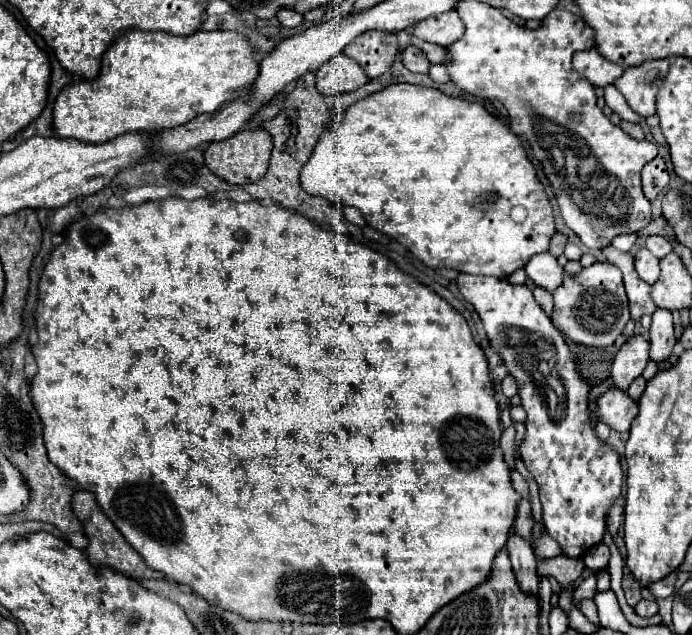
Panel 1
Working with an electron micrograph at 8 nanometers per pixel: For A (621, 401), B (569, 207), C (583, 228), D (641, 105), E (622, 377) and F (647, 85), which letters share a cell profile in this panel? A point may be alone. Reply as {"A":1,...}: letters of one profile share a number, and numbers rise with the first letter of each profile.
{"A":1,"B":2,"C":2,"D":3,"E":4,"F":3}

